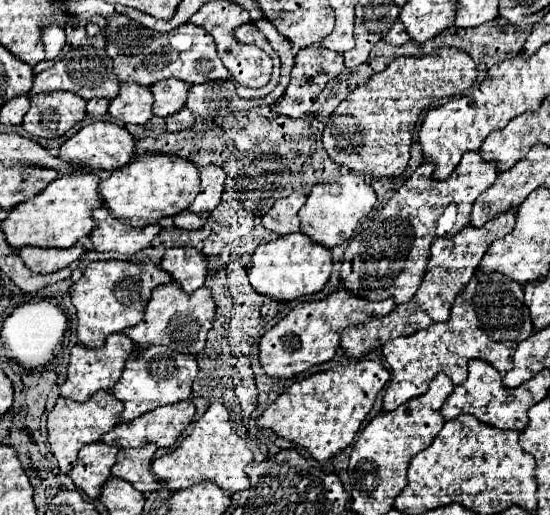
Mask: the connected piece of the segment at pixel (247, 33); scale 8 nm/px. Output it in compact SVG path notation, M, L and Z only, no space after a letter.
M246 23L246 25L240 25L238 29L236 29L236 39L240 41L240 43L252 43L252 45L258 45L260 49L264 49L272 59L274 59L274 63L276 63L276 67L278 67L278 55L276 55L276 51L270 47L270 43L268 43L268 39L256 29L256 25L254 23Z

